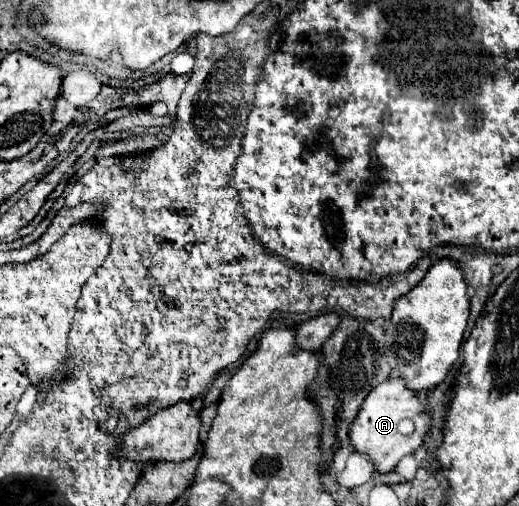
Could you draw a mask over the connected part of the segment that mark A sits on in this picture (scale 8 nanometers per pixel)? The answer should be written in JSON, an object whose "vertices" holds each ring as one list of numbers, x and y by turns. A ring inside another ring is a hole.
{"vertices":[[389,378,373,388,373,392,369,392,355,422,349,428,349,436,353,448,367,454,379,472,389,472,405,454,413,454,423,444,429,428,431,412,425,412,425,406,421,406,417,392,405,388,405,380]]}

